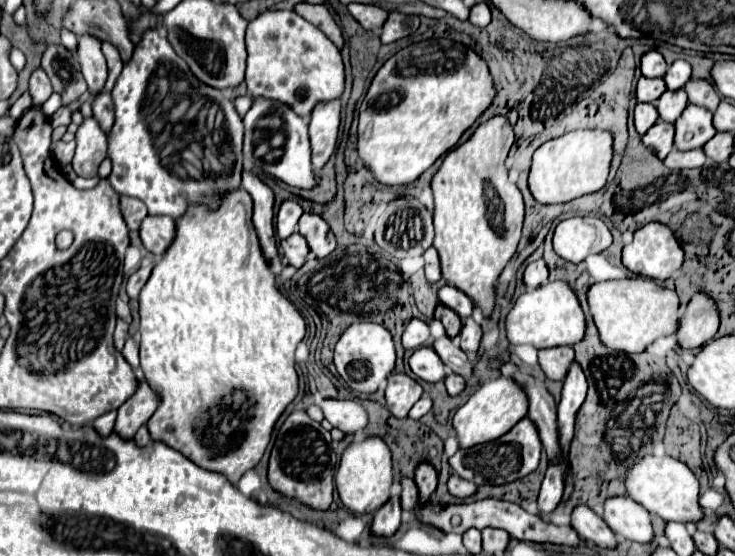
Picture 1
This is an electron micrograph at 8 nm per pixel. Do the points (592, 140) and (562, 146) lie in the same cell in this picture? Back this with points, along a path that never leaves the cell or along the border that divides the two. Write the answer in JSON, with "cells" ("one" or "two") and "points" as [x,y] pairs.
{"cells":"one","points":[[577,152]]}

